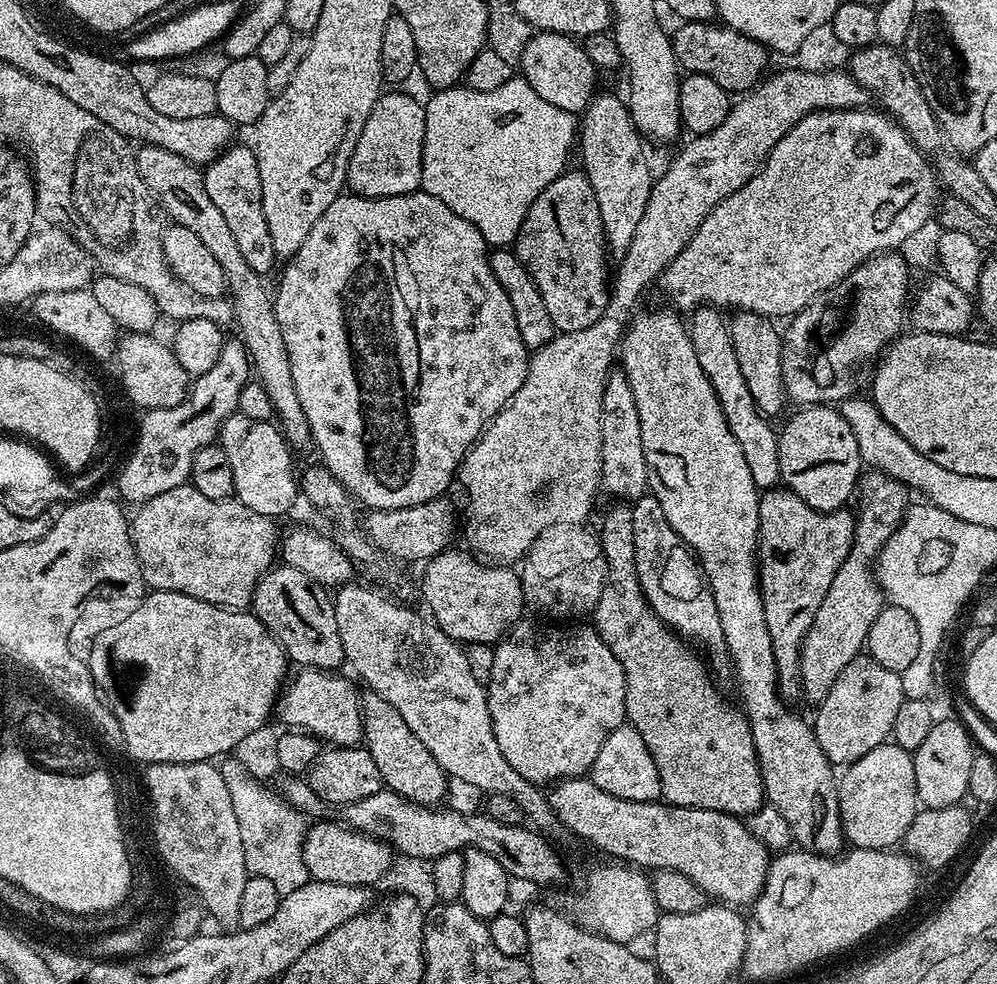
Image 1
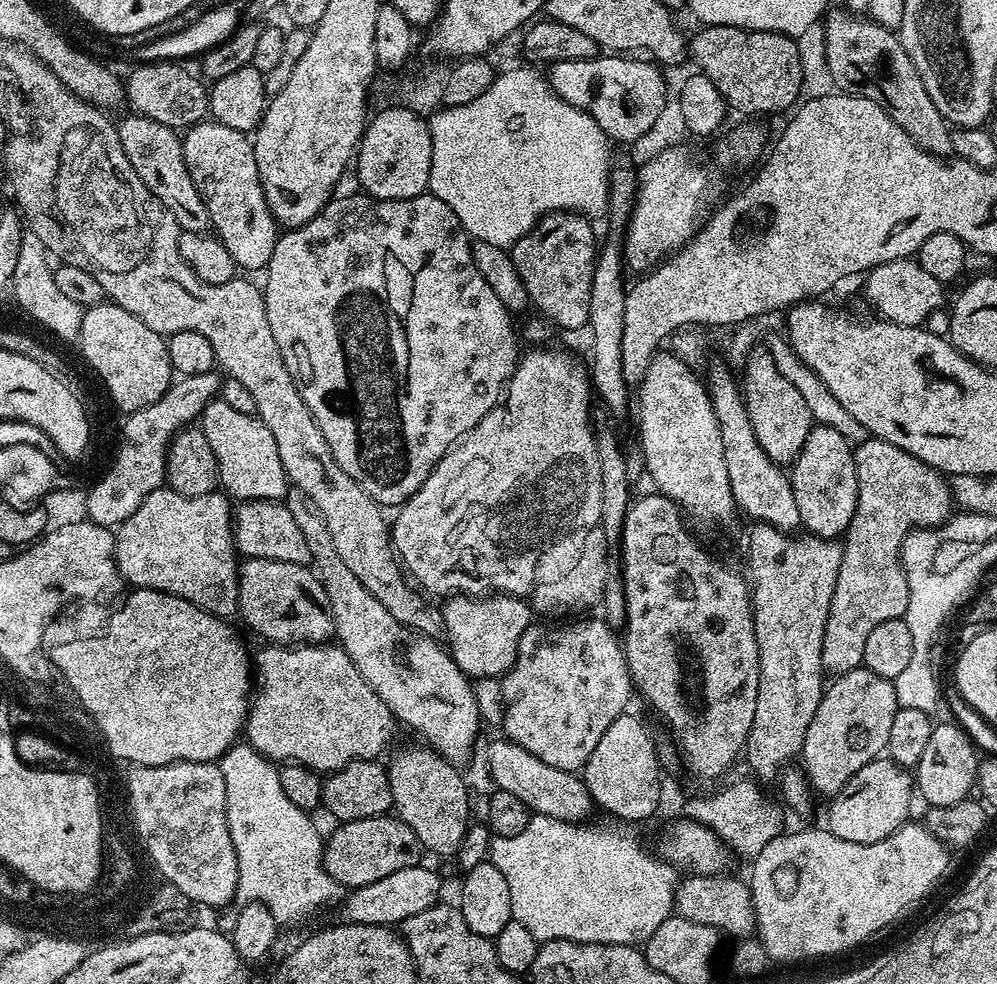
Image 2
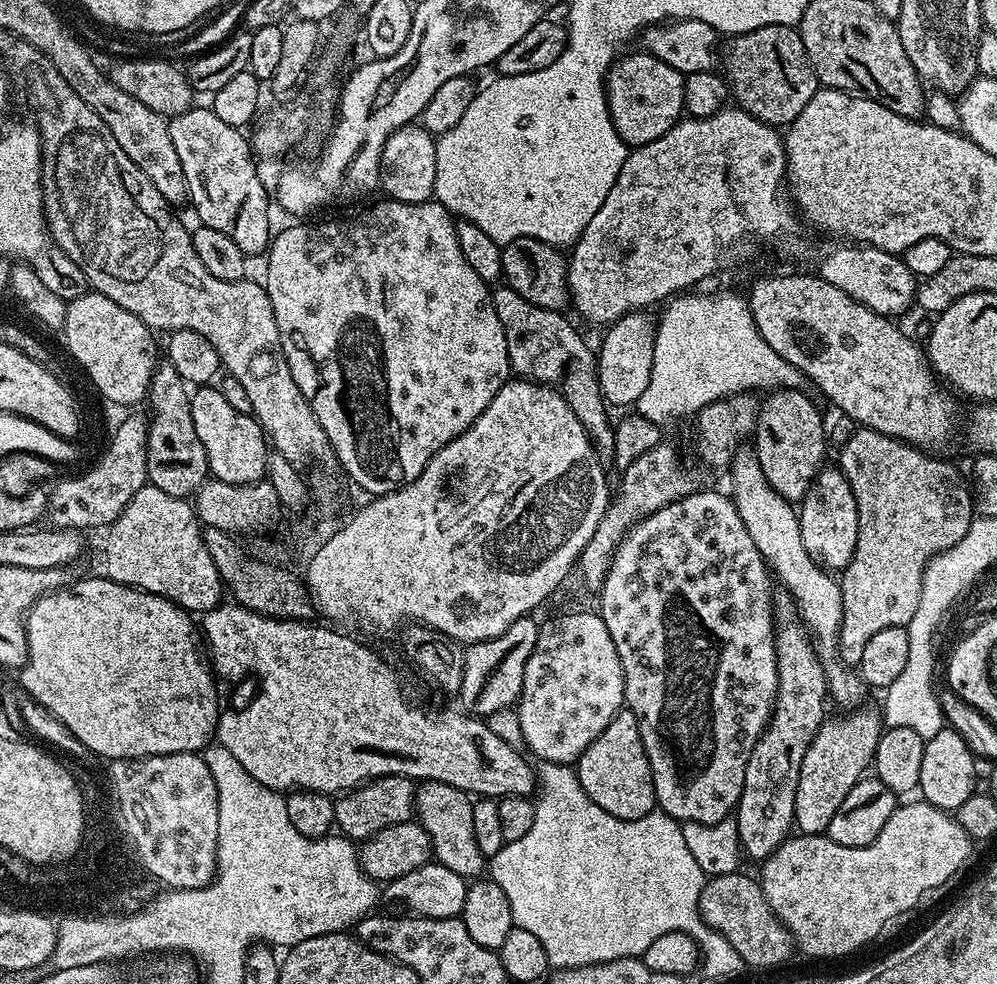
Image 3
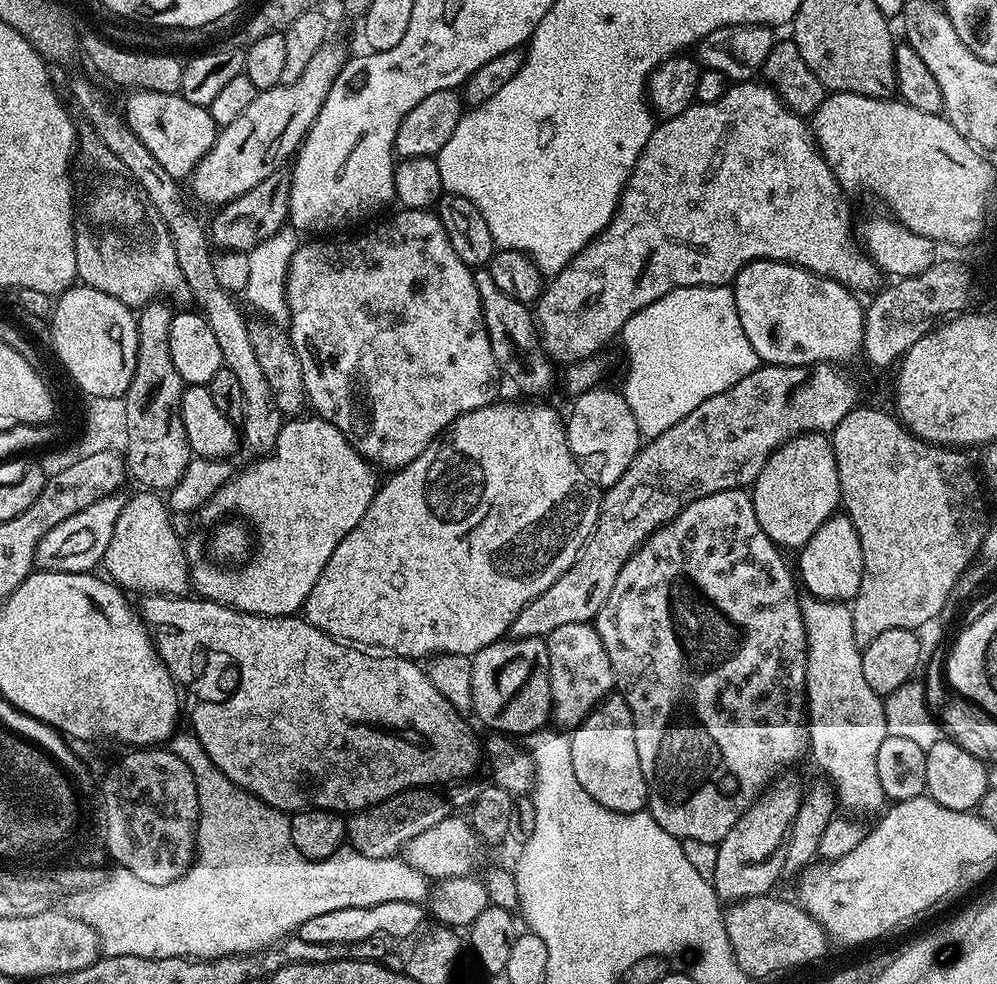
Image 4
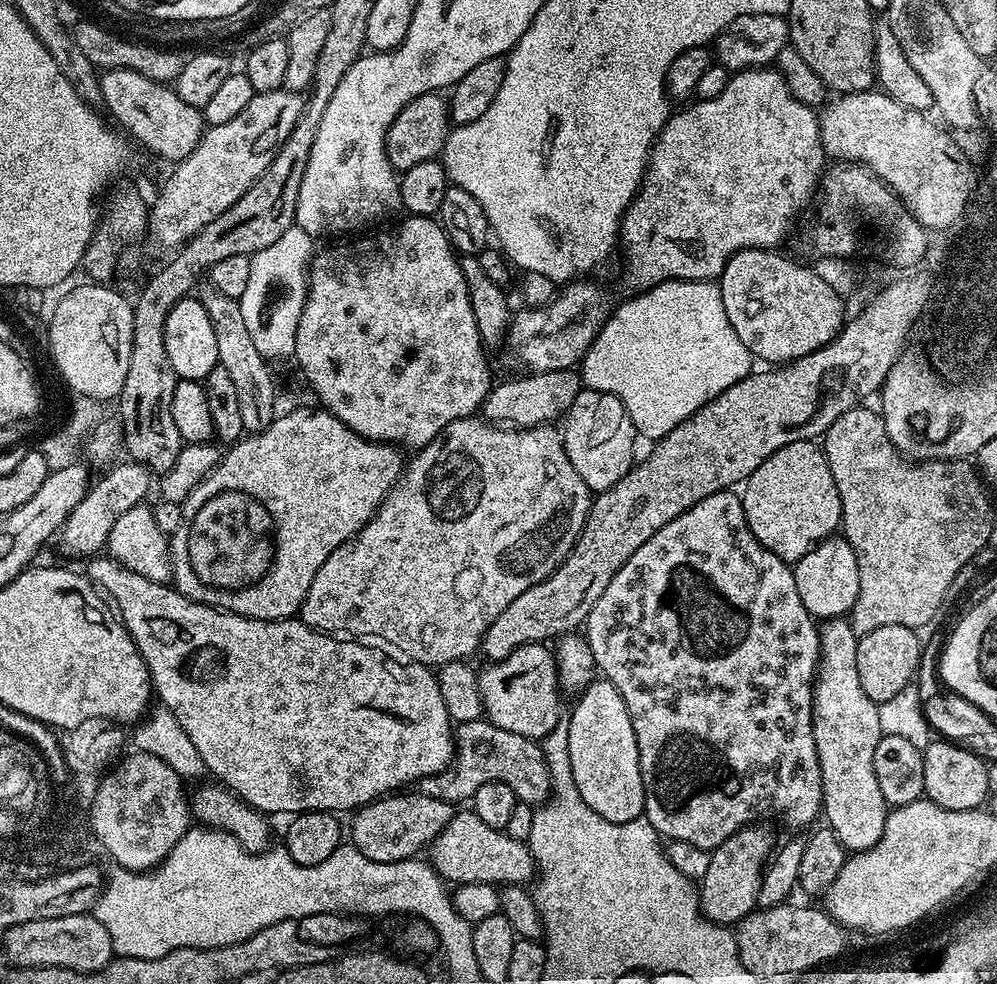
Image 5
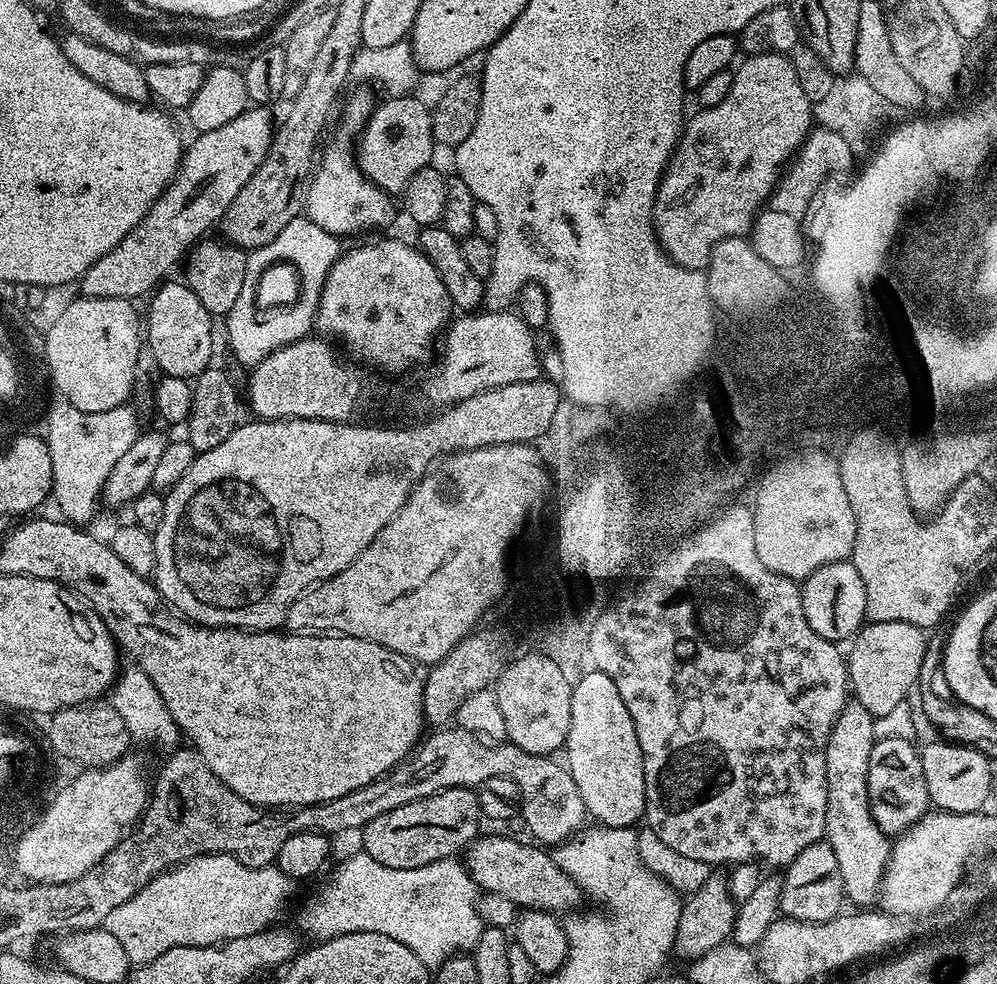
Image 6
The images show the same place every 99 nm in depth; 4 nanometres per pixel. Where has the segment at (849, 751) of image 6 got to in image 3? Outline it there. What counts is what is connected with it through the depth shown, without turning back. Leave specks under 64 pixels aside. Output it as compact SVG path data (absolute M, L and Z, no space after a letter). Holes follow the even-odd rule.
M741 447L730 465L732 472L732 489L730 495L736 503L738 514L742 514L742 522L746 522L746 531L758 546L764 563L768 565L771 575L784 583L783 591L796 603L796 610L804 621L808 635L816 646L816 653L824 667L824 677L828 679L828 694L837 700L844 710L851 710L861 703L866 693L865 685L859 675L849 665L840 660L838 634L842 626L842 590L840 581L835 575L819 568L810 558L806 546L802 546L802 530L800 518L793 501L782 498L766 482L766 474L762 474L762 466L758 466L758 458L751 447Z

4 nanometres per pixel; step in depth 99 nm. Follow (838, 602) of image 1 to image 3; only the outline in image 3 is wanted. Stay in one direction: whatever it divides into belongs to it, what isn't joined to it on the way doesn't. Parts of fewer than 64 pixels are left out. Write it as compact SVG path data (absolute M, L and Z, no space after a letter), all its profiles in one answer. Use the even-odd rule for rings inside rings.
M857 427L856 433L840 448L840 473L850 482L858 506L858 542L854 558L839 573L842 590L842 626L838 634L840 660L849 666L859 665L866 642L887 628L907 626L918 610L922 578L934 556L962 542L974 519L973 494L969 481L948 460L929 454L915 444L895 440L878 430Z

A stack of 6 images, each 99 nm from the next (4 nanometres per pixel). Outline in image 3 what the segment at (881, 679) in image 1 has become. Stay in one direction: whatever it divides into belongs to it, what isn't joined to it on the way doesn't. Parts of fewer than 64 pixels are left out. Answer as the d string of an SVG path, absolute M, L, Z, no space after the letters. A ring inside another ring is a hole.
M857 706L841 711L841 716L829 715L821 724L814 742L802 758L802 770L798 774L798 794L794 810L794 824L805 836L818 836L827 833L830 818L838 814L838 806L846 799L846 794L873 767L872 759L880 741L882 716L872 708Z

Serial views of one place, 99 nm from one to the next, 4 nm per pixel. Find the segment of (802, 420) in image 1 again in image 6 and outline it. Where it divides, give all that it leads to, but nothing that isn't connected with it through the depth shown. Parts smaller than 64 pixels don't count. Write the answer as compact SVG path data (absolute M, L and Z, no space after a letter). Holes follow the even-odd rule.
M851 559L839 560L814 570L814 574L803 581L802 595L806 622L810 622L810 630L814 630L814 634L822 634L822 638L833 642L847 641L866 623L866 586L862 586L862 574L858 574Z

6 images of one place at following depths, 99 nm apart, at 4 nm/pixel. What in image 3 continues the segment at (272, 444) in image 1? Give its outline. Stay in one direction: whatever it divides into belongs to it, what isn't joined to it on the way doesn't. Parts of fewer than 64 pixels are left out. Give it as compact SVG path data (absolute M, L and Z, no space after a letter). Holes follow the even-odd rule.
M200 386L191 393L190 414L194 418L194 430L198 430L198 438L202 441L202 450L206 450L209 473L215 479L231 484L265 479L270 444L255 416L234 410L216 386Z

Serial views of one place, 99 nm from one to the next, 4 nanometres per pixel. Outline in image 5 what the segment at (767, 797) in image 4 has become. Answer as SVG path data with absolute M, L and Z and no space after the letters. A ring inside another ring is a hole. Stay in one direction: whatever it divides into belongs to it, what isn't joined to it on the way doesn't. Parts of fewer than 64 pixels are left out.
M759 823L739 828L733 836L711 849L710 866L698 882L700 911L714 924L735 926L757 907L756 899L765 867L773 855L772 836Z

